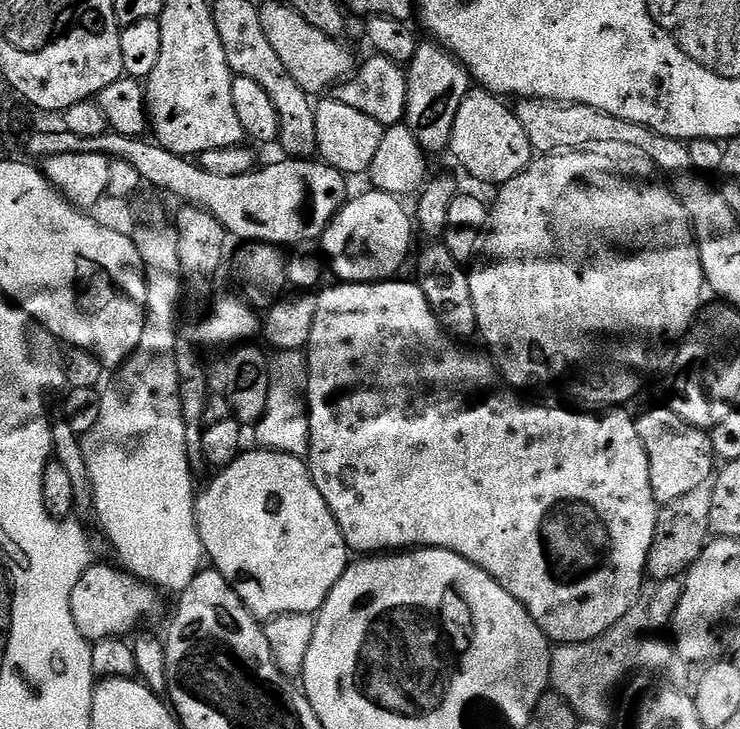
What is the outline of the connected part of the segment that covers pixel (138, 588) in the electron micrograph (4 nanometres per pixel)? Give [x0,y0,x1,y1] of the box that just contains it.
[71,563,157,641]

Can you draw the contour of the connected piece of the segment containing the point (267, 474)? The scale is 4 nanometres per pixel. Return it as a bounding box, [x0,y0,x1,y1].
[195,451,350,618]

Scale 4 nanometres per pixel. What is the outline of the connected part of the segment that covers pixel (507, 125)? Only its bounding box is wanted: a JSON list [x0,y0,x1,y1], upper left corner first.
[447,90,534,186]

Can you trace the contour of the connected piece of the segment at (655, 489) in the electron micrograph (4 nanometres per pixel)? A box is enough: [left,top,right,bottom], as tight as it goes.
[635,406,714,505]

